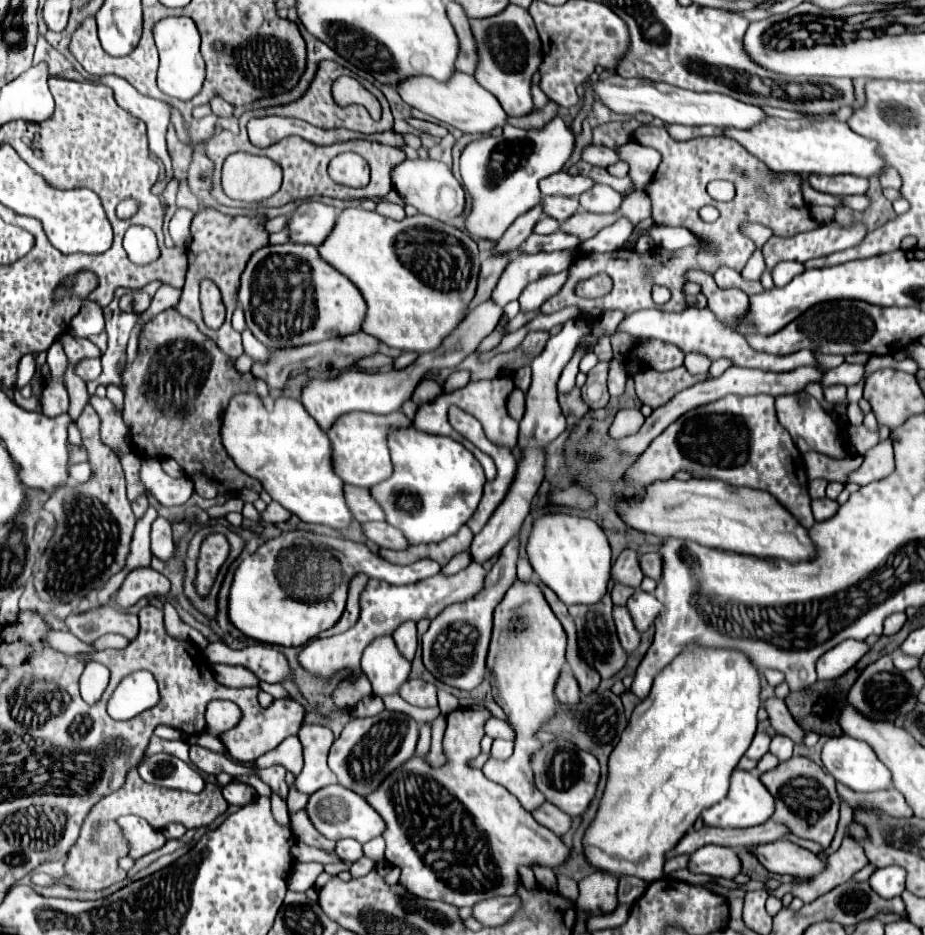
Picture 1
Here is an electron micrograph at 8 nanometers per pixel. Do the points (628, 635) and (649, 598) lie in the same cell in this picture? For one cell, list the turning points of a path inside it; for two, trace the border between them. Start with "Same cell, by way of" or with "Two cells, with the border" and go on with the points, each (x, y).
Two cells, with the border (626, 607), (629, 610), (629, 613), (631, 614), (633, 621), (635, 622), (637, 631), (640, 631), (642, 633)

